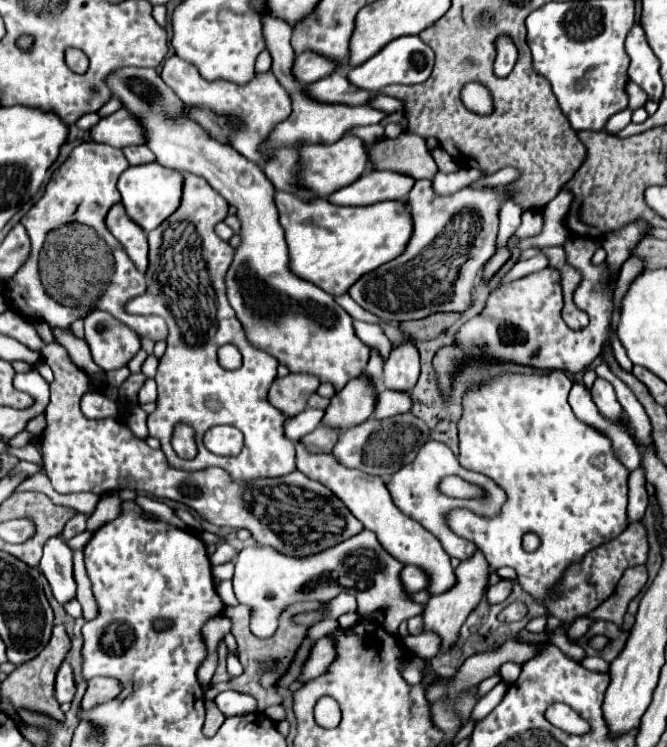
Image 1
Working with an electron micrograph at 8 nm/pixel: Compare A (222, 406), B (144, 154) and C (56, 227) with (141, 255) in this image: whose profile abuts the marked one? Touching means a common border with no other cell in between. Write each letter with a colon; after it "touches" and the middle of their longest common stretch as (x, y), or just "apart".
A: touches (148, 254)
B: apart
C: touches (118, 240)

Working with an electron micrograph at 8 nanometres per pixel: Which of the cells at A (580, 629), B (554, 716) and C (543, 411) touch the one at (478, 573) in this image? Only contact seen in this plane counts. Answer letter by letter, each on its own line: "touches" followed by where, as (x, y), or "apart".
A: apart
B: apart
C: touches (485, 558)

